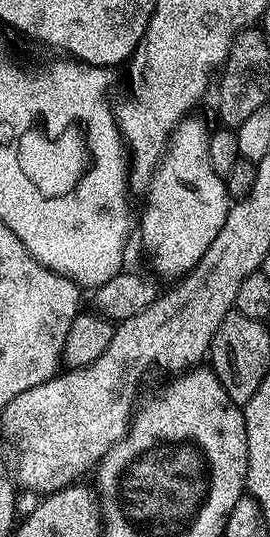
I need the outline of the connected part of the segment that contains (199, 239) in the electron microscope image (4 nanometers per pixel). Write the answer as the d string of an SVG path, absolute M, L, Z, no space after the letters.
M183 119L174 131L170 133L165 152L158 162L158 167L150 175L150 184L147 186L144 199L146 205L140 216L140 232L142 228L142 244L150 255L150 264L162 276L181 278L193 270L196 262L204 258L204 250L212 246L216 234L220 234L220 226L224 226L224 218L228 218L232 197L226 193L225 179L212 170L209 158L209 140L211 129L206 129L202 120Z

